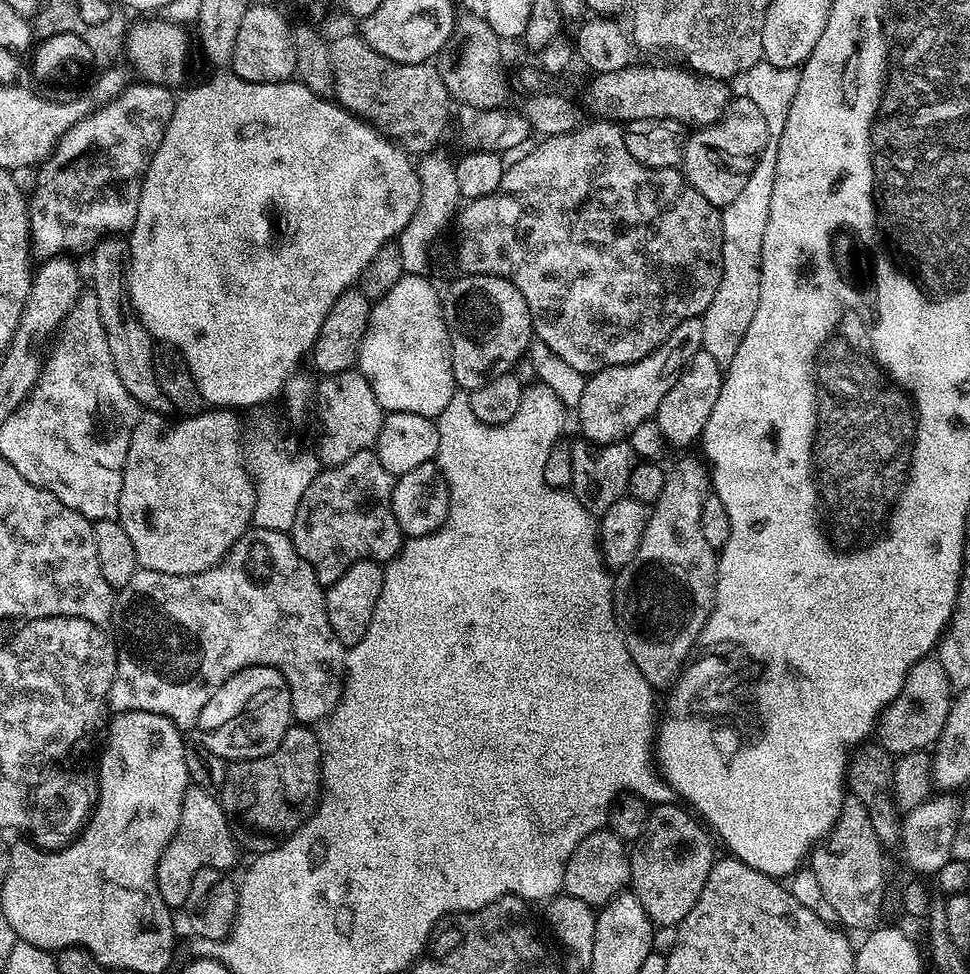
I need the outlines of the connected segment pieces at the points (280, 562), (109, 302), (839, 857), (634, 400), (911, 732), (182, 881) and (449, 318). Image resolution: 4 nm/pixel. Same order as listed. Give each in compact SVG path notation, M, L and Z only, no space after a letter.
M252 526L247 532L234 542L234 546L225 554L219 564L210 570L190 574L189 576L175 576L174 574L162 574L154 570L140 568L126 582L126 586L115 593L116 607L112 614L112 626L116 634L116 677L112 683L112 689L108 695L111 707L116 707L117 713L121 712L149 712L150 714L162 714L174 722L174 726L181 730L195 729L198 718L202 714L202 706L210 702L213 694L222 687L234 674L238 674L244 668L265 664L271 668L277 668L284 675L284 681L288 683L288 689L292 695L292 711L295 719L301 725L312 726L323 721L334 710L334 706L340 700L344 689L344 657L346 649L342 642L334 634L330 626L330 618L326 614L326 602L324 601L325 589L318 582L314 570L298 554L298 550L292 544L291 539L283 532L274 530L262 530Z
M107 237L93 248L90 259L92 259L94 284L92 291L98 298L99 317L102 318L103 329L106 330L107 341L110 345L110 354L114 358L114 366L118 372L118 378L122 381L122 386L145 411L173 417L176 412L173 403L163 393L154 373L153 350L156 342L142 326L129 298L128 270L131 256L127 241L119 237Z
M845 795L835 826L808 858L808 868L816 875L824 897L835 910L843 927L864 932L879 923L877 920L884 902L884 855L885 849L878 842L866 806L862 806L856 796Z
M695 316L682 322L662 346L642 359L591 373L586 379L581 401L574 407L574 414L580 419L579 435L593 446L619 445L620 440L627 441L639 423L659 413L662 398L666 398L670 386L674 386L684 367L703 347L702 319Z
M925 658L918 661L906 674L906 682L898 698L894 698L894 702L890 702L880 714L879 743L897 757L931 749L946 725L953 699L954 689L952 683L946 678L946 670L942 670L942 662L938 658Z
M189 787L182 802L178 830L158 858L156 881L158 894L162 894L162 902L166 902L173 910L183 909L188 903L194 874L198 874L198 870L203 868L228 870L236 860L236 852L238 853L238 845L232 836L232 826L219 799L204 788Z
M464 274L448 289L443 289L444 321L448 337L452 343L452 373L456 379L457 389L467 393L478 386L486 386L486 382L495 376L512 370L520 357L524 356L534 339L532 331L532 315L528 309L526 298L522 298L522 290L501 276L477 276Z

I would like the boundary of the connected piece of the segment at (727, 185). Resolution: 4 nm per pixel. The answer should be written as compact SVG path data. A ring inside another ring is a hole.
M743 94L729 100L728 109L721 120L706 124L703 128L695 129L685 142L684 157L682 161L682 174L712 203L712 207L723 210L734 198L738 198L742 186L750 178L758 158L765 155L770 137L766 130L766 122L758 106L750 102L750 98Z

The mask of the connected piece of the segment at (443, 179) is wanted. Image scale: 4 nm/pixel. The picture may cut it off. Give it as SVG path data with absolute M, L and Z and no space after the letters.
M432 152L423 155L417 163L419 174L419 200L414 215L406 224L396 243L399 253L402 254L402 264L407 275L425 276L430 271L430 250L446 224L451 223L453 216L459 209L462 197L458 190L458 178L455 165L450 159L446 160L438 153Z

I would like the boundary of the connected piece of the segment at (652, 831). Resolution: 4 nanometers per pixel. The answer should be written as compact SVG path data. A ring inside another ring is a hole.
M673 802L649 811L646 830L630 848L630 892L642 902L653 925L672 930L690 914L714 863L711 839L709 829L687 807Z

